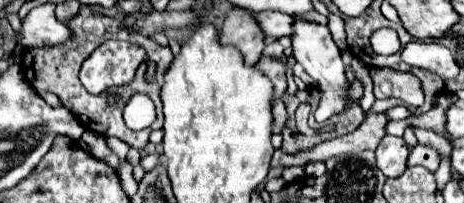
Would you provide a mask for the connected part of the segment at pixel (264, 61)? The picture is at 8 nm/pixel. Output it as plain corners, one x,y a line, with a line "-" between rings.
263,56
259,62
257,62
257,68
261,72
265,72
265,76
271,76
273,80
273,86
275,86
275,96
281,98
287,90
287,58
281,56
281,58
271,58
271,56

